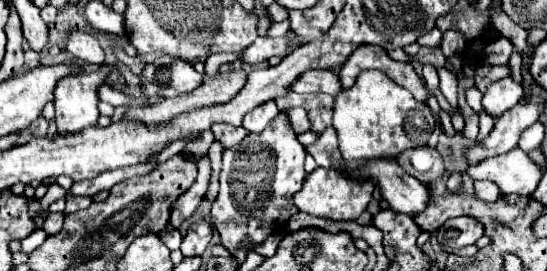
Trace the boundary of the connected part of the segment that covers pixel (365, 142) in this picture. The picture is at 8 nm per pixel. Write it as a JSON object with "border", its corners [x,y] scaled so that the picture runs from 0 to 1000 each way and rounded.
{"border":[[[665,262],[640,328],[625,328],[611,365],[607,469],[618,498],[618,550],[629,594],[724,579],[742,550],[771,542],[793,483],[793,424],[779,380],[764,380],[753,343],[717,314],[695,262]]]}

